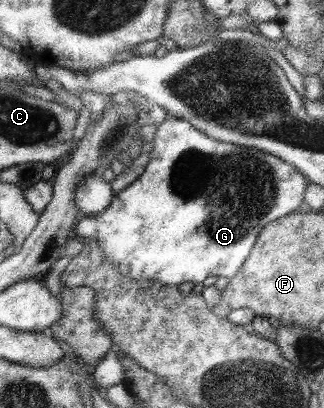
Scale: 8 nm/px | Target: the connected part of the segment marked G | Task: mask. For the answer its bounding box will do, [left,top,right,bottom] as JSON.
[73,116,308,288]

